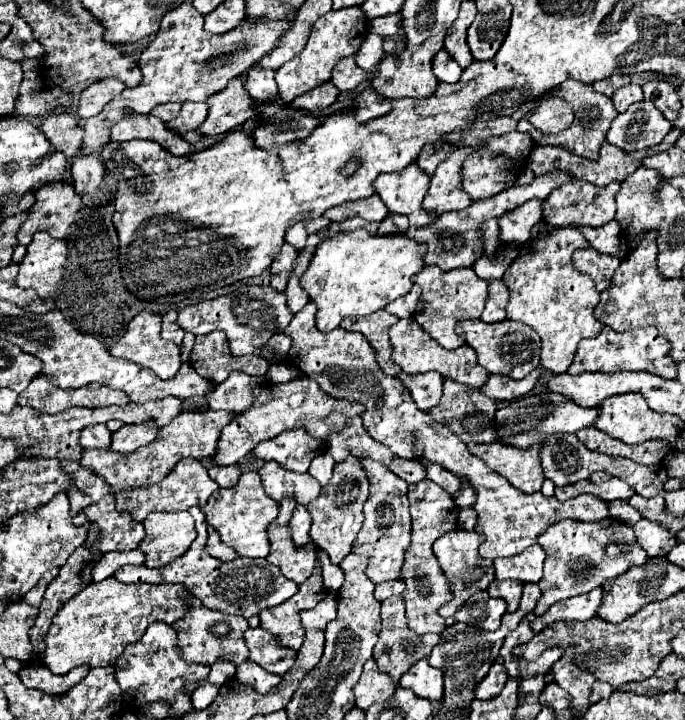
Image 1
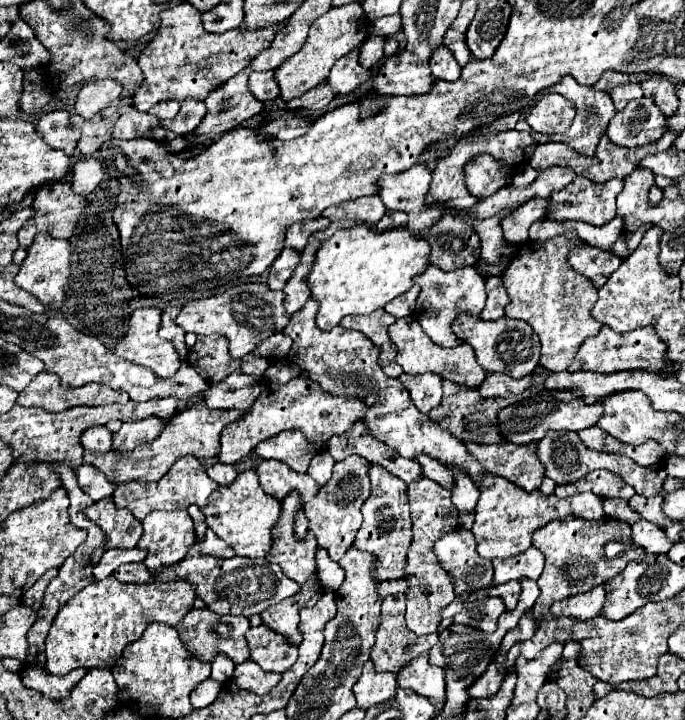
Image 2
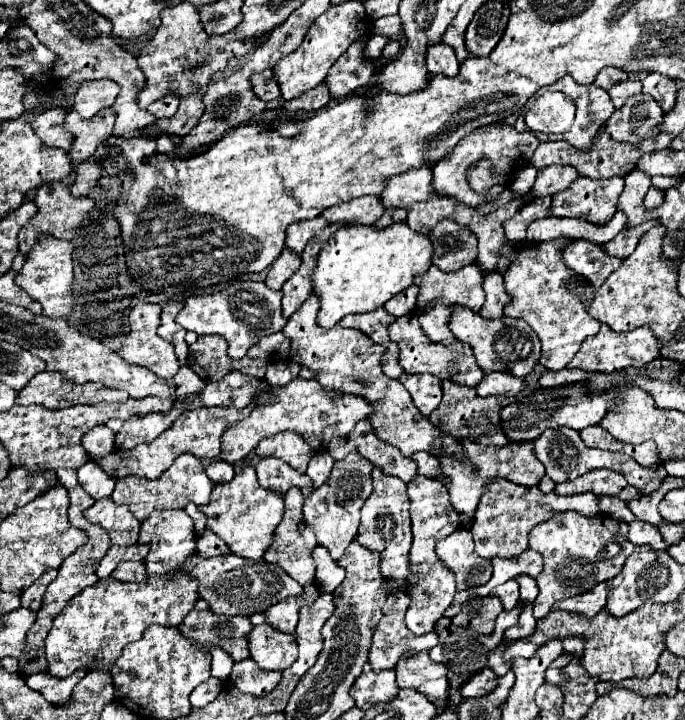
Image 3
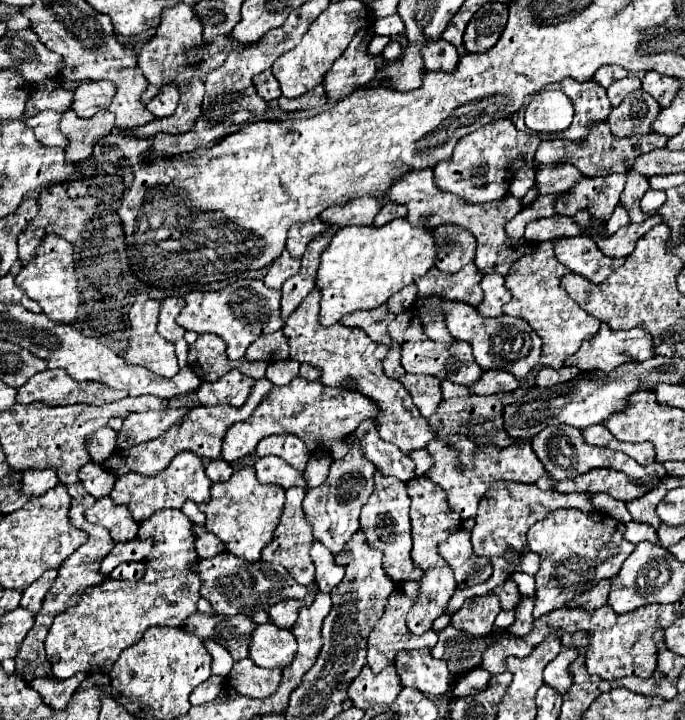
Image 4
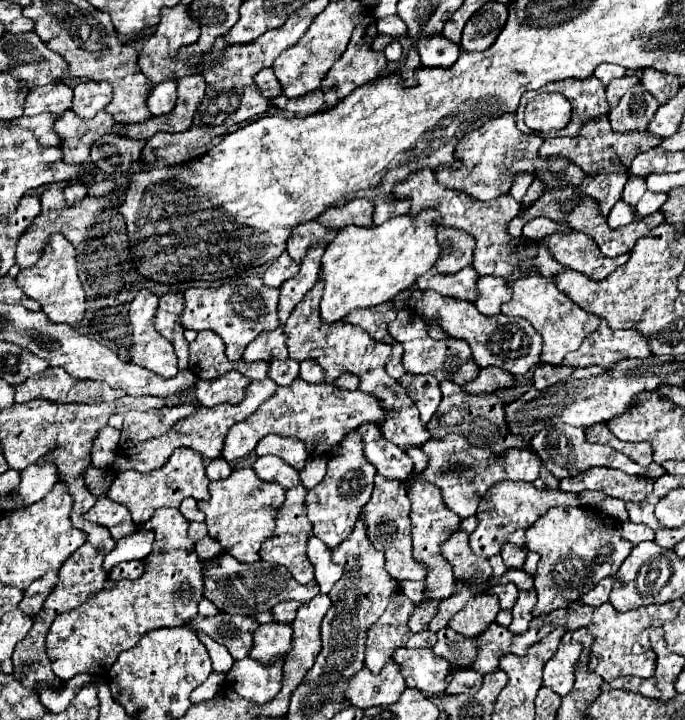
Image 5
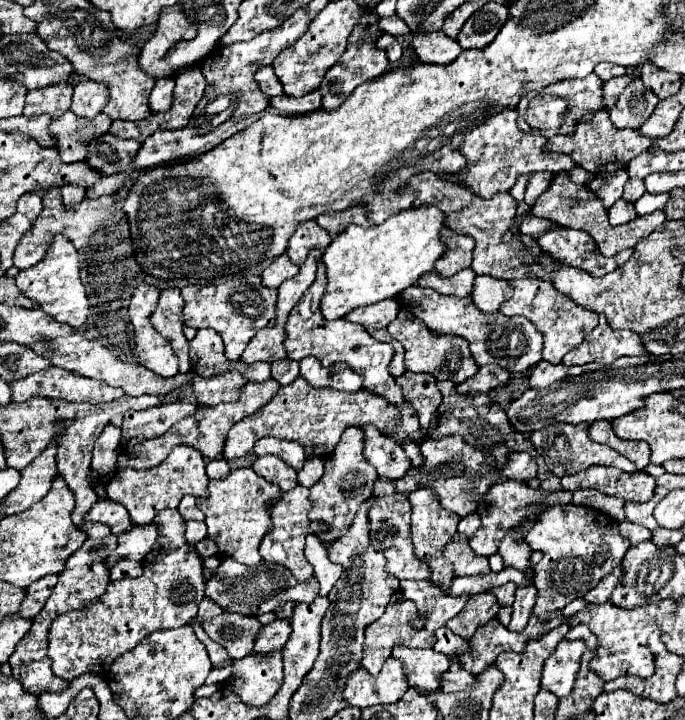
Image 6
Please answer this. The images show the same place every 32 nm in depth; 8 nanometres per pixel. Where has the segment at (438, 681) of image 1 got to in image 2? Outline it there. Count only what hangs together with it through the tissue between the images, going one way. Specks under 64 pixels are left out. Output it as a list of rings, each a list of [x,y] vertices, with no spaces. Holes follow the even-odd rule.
[[[420,656],[420,660],[412,660],[412,664],[400,672],[398,686],[410,688],[424,698],[444,702],[444,668],[436,668],[426,656]]]

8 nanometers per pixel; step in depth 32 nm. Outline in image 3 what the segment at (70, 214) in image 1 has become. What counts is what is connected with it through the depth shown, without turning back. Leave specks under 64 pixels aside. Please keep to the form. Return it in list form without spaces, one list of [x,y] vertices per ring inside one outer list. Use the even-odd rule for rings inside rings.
[[[56,182],[56,184],[44,184],[36,198],[34,204],[38,206],[38,212],[24,224],[24,228],[18,234],[18,242],[20,242],[20,250],[24,254],[30,252],[30,248],[34,246],[34,242],[38,240],[40,234],[52,234],[54,238],[64,238],[64,240],[72,240],[78,234],[78,226],[82,222],[82,218],[92,210],[94,202],[90,198],[76,198],[70,196],[70,188],[66,182]]]

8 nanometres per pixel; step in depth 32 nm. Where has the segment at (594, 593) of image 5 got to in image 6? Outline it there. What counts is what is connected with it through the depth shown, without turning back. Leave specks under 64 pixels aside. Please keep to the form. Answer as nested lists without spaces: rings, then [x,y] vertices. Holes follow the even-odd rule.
[[[620,564],[612,574],[604,576],[604,578],[598,582],[598,586],[584,596],[584,600],[586,600],[588,604],[602,604],[602,602],[606,602],[608,596],[612,594],[612,588],[620,582],[620,576],[622,576],[622,564]]]

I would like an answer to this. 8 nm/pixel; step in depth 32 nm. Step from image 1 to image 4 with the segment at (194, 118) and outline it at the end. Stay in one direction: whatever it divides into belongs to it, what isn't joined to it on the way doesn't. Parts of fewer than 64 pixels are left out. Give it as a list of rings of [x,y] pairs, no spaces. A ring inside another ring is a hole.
[[[188,84],[188,88],[180,92],[180,102],[172,116],[156,118],[152,124],[132,130],[132,134],[138,138],[154,138],[156,132],[184,134],[192,130],[196,118],[202,112],[202,98],[204,98],[204,84]]]

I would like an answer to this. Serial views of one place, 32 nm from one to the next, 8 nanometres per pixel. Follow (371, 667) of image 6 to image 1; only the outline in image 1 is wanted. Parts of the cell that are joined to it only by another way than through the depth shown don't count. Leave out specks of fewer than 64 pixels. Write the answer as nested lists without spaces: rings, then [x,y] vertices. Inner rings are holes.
[[[392,596],[382,602],[382,632],[378,638],[378,644],[374,646],[374,658],[380,666],[380,672],[386,672],[392,676],[392,680],[398,684],[400,676],[408,672],[412,664],[416,664],[422,658],[428,658],[432,648],[440,642],[438,634],[428,634],[428,636],[418,636],[416,632],[408,630],[406,626],[406,616],[404,616],[404,600],[402,596]]]

